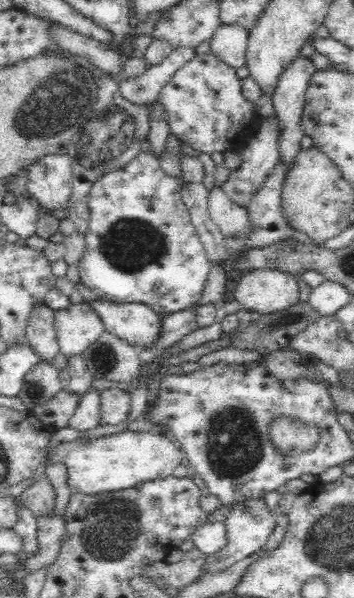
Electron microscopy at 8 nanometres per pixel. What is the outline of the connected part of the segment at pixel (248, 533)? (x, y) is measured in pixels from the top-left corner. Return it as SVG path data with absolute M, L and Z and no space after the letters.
M251 500L251 502L245 505L235 504L230 506L230 510L222 515L225 518L227 529L227 546L207 556L203 572L221 570L251 557L253 554L260 553L261 548L267 544L267 540L269 540L273 530L275 530L275 526L277 526L275 523L276 516L269 512L263 500Z

